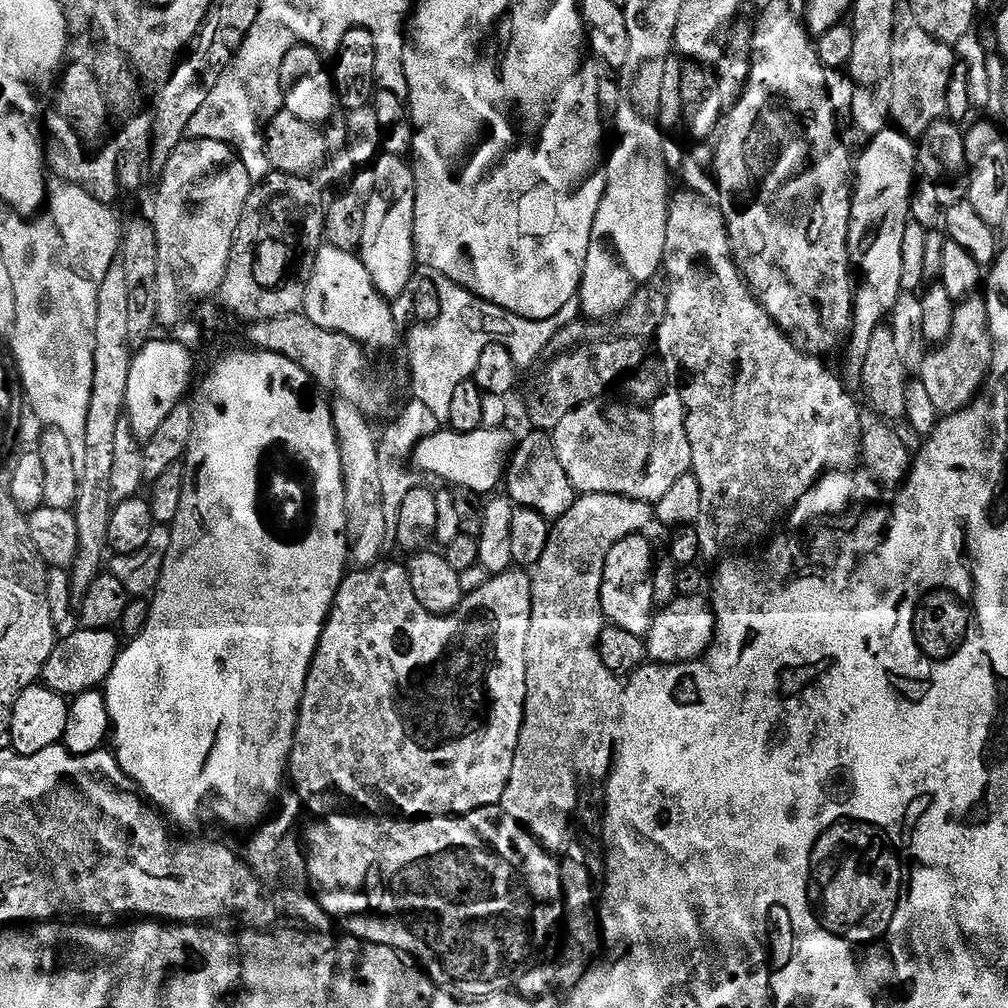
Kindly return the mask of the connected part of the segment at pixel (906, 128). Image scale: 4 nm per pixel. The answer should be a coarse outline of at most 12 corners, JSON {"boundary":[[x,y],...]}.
{"boundary":[[897,10],[891,123],[924,136],[947,117],[953,45]]}

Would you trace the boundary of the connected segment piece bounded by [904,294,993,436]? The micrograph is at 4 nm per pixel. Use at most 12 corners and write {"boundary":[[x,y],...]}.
{"boundary":[[987,299],[957,305],[951,338],[909,381],[905,421],[922,436],[972,403],[993,340]]}

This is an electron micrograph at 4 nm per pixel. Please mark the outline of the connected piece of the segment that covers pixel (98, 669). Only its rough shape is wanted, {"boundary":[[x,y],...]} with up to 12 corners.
{"boundary":[[113,629],[57,639],[44,687],[75,698],[107,684],[122,647]]}

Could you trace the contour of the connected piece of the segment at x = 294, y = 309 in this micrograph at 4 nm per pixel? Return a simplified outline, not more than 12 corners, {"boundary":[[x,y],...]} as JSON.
{"boundary":[[269,171],[238,222],[225,313],[303,309],[326,199]]}

